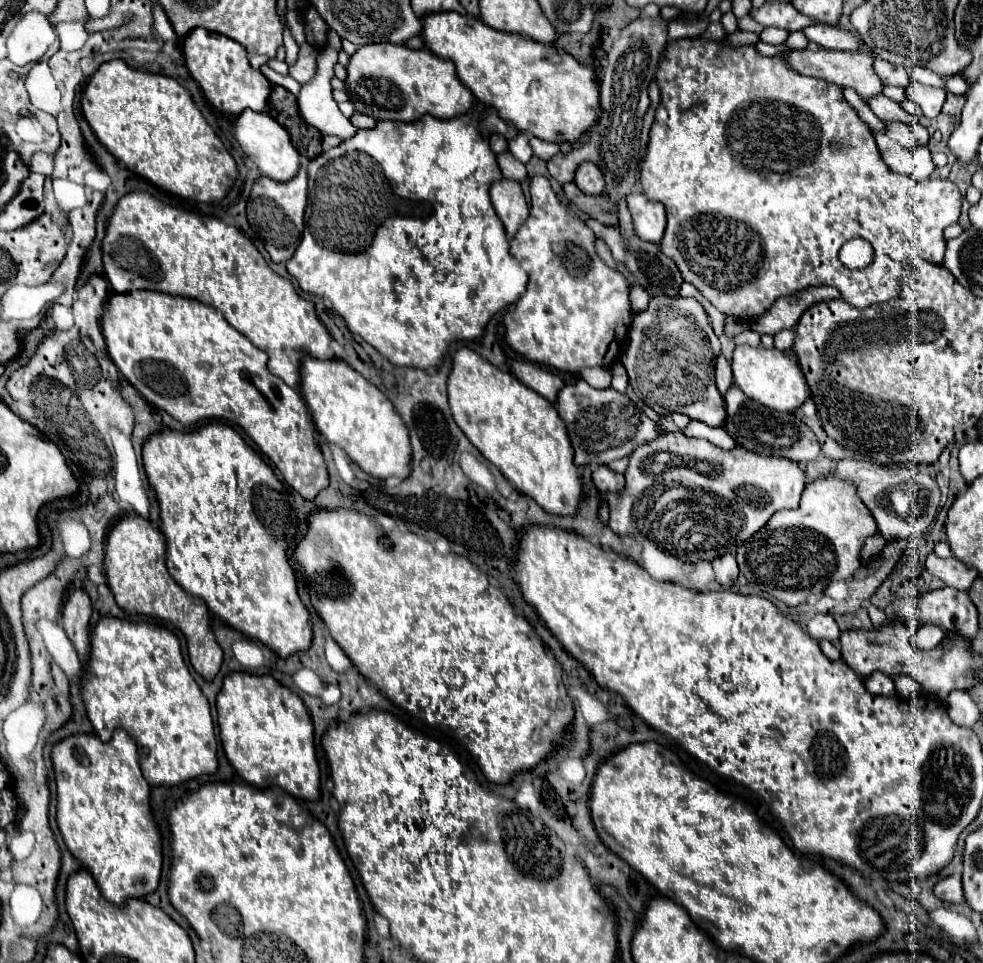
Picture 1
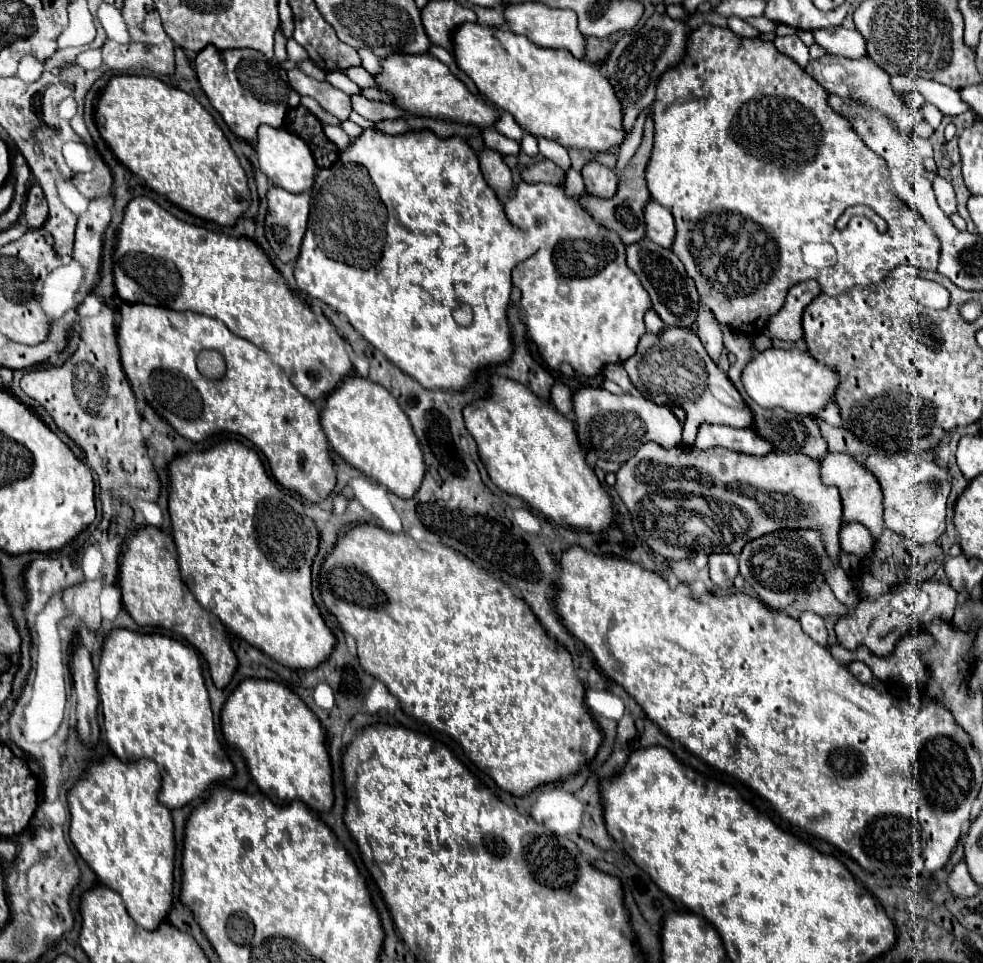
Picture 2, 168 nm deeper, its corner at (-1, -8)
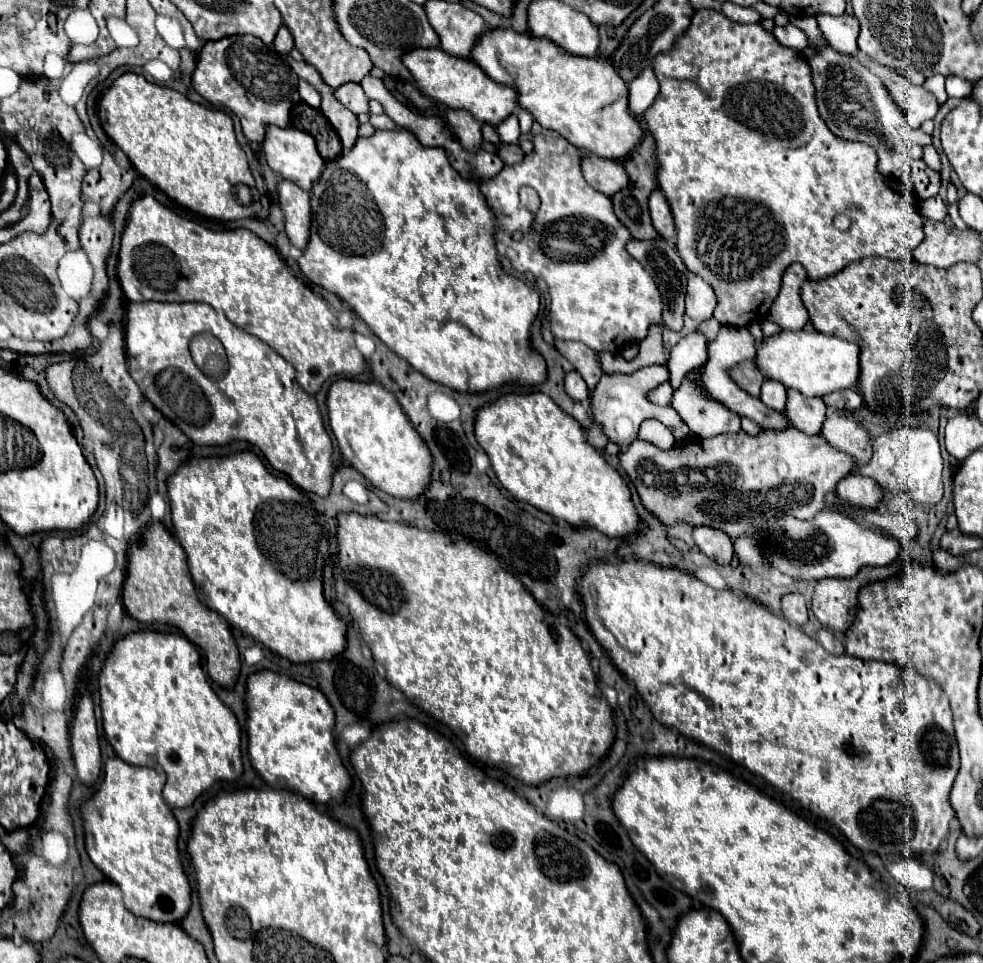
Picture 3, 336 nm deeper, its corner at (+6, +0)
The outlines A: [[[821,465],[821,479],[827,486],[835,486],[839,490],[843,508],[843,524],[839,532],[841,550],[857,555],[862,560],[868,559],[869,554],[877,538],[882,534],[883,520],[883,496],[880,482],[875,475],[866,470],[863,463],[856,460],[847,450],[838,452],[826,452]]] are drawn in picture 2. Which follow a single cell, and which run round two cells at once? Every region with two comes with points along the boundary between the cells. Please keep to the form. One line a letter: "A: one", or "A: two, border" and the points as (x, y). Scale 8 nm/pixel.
A: two, border (843, 523), (859, 521), (875, 540)

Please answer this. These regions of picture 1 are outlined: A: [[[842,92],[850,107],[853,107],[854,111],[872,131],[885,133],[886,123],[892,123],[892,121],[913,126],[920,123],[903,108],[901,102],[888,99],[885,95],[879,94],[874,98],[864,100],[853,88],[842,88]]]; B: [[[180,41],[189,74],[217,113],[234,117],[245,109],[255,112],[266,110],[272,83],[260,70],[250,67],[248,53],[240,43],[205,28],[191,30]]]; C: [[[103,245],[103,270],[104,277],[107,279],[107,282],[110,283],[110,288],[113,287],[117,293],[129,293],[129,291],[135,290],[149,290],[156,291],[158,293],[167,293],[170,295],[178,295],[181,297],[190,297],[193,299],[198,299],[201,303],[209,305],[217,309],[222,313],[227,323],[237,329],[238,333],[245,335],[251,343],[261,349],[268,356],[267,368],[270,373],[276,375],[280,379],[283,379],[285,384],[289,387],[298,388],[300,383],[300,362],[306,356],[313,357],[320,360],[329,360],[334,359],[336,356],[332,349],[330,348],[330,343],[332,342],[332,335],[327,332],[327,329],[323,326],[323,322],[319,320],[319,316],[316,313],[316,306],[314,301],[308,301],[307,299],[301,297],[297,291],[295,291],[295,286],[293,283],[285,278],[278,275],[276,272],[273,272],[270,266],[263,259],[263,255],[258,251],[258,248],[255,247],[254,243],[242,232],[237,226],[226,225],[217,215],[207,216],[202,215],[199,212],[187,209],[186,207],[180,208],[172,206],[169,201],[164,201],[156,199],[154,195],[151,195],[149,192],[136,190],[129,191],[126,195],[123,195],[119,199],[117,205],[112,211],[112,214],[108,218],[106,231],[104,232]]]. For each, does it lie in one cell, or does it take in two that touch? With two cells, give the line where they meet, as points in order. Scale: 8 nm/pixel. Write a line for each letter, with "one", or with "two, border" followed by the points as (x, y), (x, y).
A: two, border (866, 100), (866, 104), (885, 124)
B: one
C: one

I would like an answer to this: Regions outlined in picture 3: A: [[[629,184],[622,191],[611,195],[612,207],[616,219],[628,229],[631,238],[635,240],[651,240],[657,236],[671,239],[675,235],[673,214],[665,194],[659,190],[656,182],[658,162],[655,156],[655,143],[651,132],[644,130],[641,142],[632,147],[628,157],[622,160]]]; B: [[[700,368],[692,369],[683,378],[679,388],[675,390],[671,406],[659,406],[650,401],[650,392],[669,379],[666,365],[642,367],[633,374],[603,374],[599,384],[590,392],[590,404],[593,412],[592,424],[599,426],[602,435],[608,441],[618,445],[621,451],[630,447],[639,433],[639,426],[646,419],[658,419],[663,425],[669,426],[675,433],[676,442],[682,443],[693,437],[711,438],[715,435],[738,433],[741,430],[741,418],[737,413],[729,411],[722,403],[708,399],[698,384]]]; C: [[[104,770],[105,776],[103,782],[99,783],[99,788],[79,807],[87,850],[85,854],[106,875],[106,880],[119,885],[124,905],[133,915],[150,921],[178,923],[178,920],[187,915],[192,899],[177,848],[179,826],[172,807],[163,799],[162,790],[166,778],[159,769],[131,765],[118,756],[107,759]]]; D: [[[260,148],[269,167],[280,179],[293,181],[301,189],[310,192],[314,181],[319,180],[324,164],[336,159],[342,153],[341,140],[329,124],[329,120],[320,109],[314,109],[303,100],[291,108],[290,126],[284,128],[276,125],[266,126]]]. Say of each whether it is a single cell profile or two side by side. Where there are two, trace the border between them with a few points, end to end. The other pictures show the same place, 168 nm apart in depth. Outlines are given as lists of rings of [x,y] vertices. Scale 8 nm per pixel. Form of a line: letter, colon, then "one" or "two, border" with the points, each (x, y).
A: two, border (657, 188), (650, 193), (647, 199), (647, 209), (651, 224), (658, 235)
B: two, border (671, 405), (682, 420), (692, 434)
C: one
D: two, border (290, 126), (308, 132), (313, 137), (316, 150), (325, 162)

